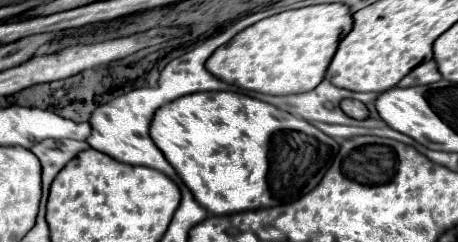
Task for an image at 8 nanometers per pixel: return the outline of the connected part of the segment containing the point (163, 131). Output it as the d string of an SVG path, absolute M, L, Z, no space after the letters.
M234 91L184 95L162 105L152 119L150 137L196 201L216 215L274 207L306 195L320 183L340 147L308 121Z

